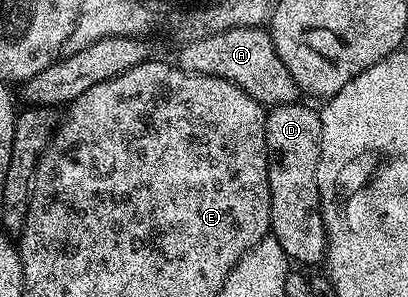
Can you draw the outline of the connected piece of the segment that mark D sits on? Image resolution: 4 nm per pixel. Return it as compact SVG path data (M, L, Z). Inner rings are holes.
M303 102L294 104L277 104L274 105L266 113L267 121L265 122L265 142L267 143L267 181L269 182L269 190L271 191L271 231L270 235L277 238L277 242L281 242L281 250L285 250L288 261L297 263L299 266L307 266L303 264L319 264L324 263L327 254L327 230L323 221L323 214L319 211L319 191L317 190L317 162L319 161L319 147L321 146L321 122L319 121L319 112L316 109L306 108Z

